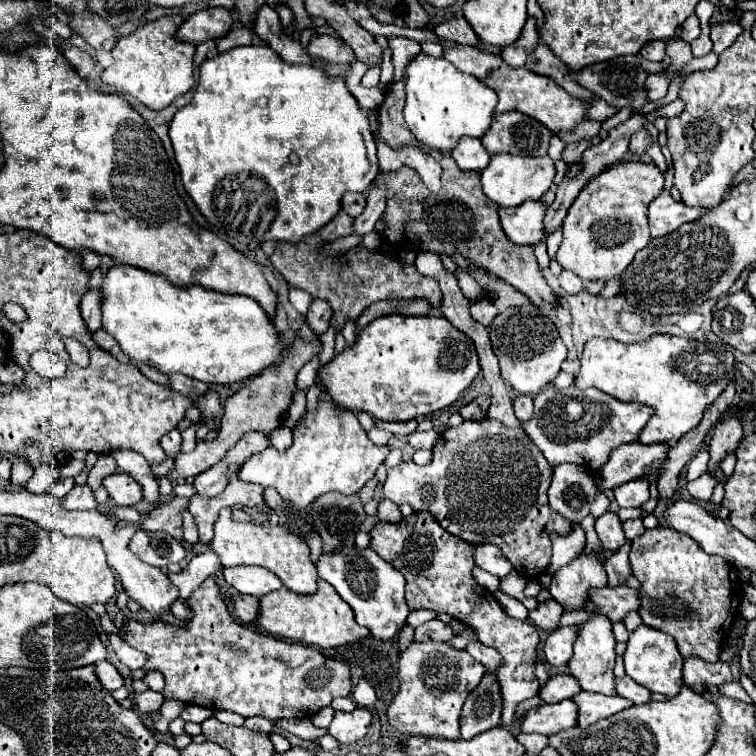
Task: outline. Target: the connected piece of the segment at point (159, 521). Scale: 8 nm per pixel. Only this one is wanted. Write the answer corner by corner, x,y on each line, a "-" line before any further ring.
171,497
167,503
155,507
141,523
141,529
145,531
165,531
171,533
175,539
185,545
183,537
183,517
181,511
189,507
189,497

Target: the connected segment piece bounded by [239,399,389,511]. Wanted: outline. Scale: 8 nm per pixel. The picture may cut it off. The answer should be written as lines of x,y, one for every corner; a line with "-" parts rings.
319,399
317,409
309,411
303,417
303,423
293,429
293,445
287,451
279,453
269,447
249,457
239,471
239,477
249,483
277,489
279,495
293,505
293,509
301,511
329,491
343,495
357,493
375,475
387,453
389,449
385,445
375,445
367,437
353,411
339,409
333,401

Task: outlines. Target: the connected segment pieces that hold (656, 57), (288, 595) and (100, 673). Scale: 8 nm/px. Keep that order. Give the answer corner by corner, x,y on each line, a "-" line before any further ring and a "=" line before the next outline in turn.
649,41
639,53
649,61
661,61
665,57
665,41
=
319,579
319,589
313,595
295,595
287,587
281,587
261,597
261,609
255,625
265,629
271,635
287,637
291,641
297,641
315,649
333,649
333,647
351,645
355,641
369,637
369,631
357,625
355,615
351,613
351,607
339,597
339,593
335,593
333,585
329,585
323,579
=
99,661
99,663
95,663
95,675
97,675
99,683
101,683
107,691
115,691
115,689
123,687
123,677
119,675
119,671
117,671
109,661

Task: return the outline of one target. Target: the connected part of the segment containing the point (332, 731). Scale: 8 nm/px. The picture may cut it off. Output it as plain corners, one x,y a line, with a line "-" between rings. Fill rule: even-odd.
357,707
351,713
335,711
333,721
329,725
329,735
333,735
339,743
355,745
357,741
361,741
367,735
371,719
373,719
373,715
365,707

